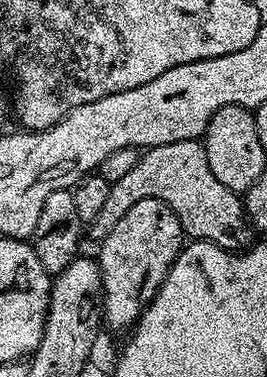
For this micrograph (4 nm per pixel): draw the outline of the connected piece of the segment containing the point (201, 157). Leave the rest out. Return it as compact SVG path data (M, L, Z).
M200 139L174 141L166 145L147 148L134 165L134 169L130 169L130 173L126 173L126 177L122 177L122 181L112 184L110 197L106 197L106 205L102 208L102 213L98 213L98 217L90 225L90 231L96 241L104 240L110 233L110 229L114 229L114 225L118 225L118 221L122 221L122 217L126 217L126 212L133 205L138 205L138 201L147 199L157 199L166 204L178 217L185 236L189 240L216 243L228 251L245 250L246 212L241 196L235 191L226 189L226 185L222 185L222 181L218 181L218 177L214 177L214 172L210 169L210 161L206 161L206 149Z

